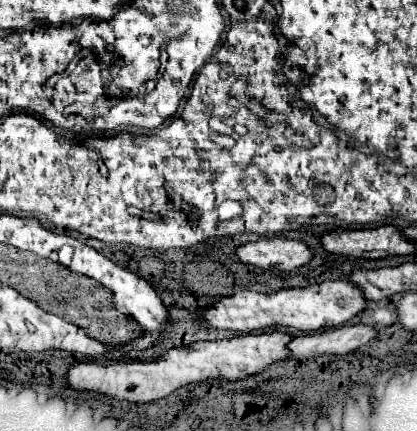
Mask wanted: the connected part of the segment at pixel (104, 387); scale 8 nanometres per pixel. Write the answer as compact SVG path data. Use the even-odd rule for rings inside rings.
M267 332L267 334L241 334L229 340L215 340L215 342L195 342L191 346L179 346L167 350L159 360L153 362L111 362L111 364L97 364L95 360L75 362L67 372L67 384L73 390L89 390L99 392L115 400L129 400L129 402L153 402L165 398L173 390L201 382L207 378L221 378L221 380L243 380L247 376L263 372L275 360L289 358L287 342L291 340L285 332Z

